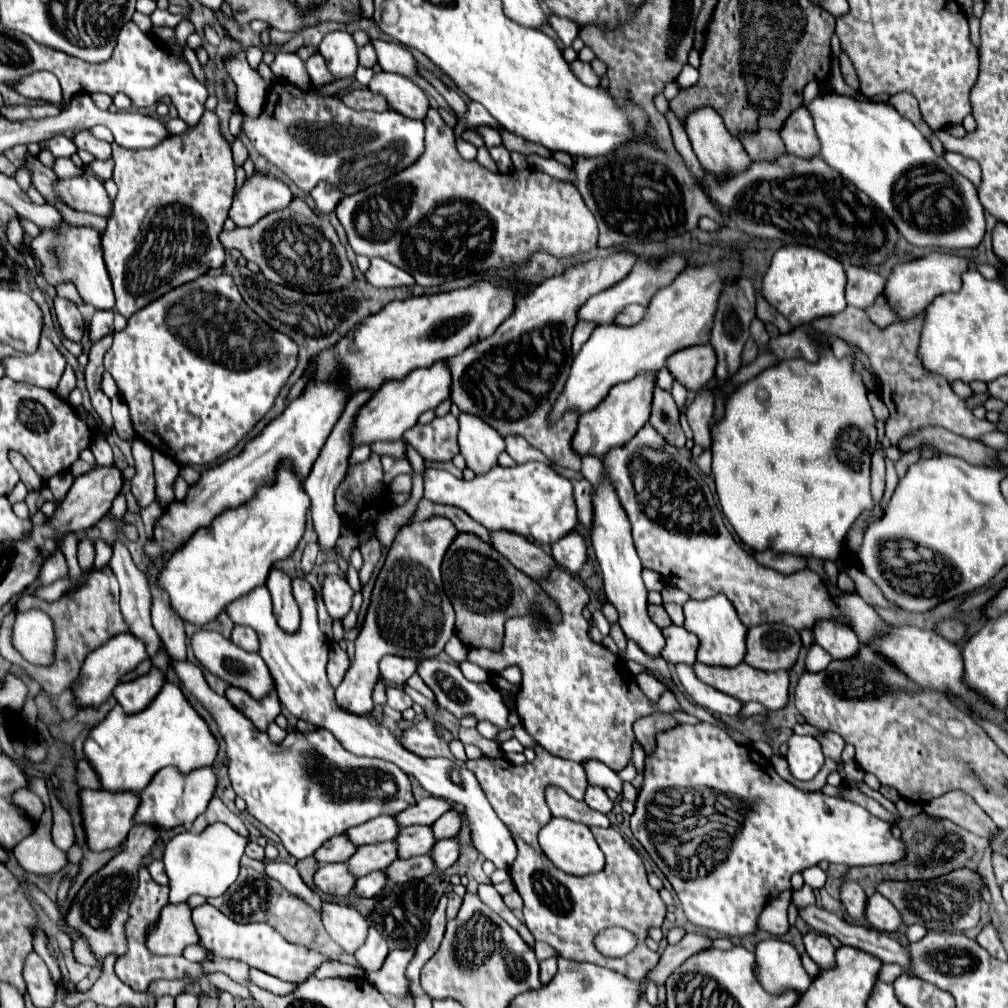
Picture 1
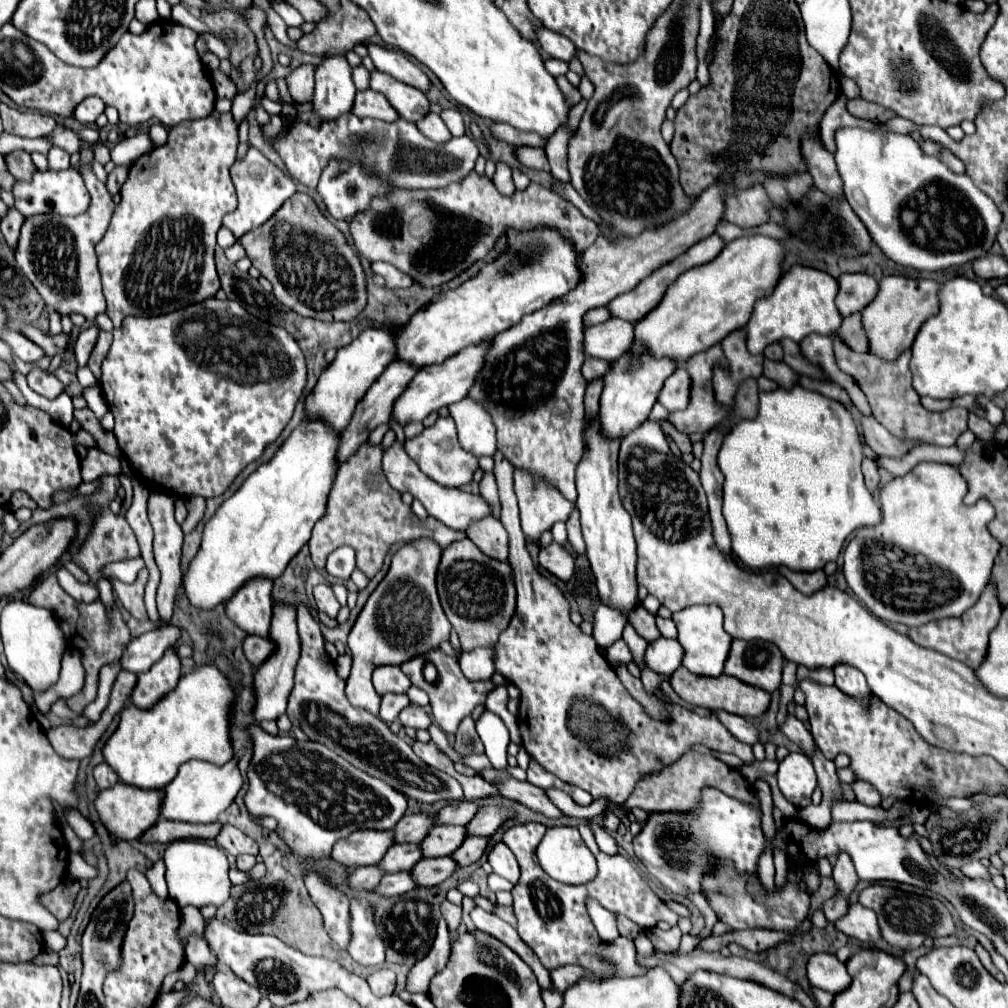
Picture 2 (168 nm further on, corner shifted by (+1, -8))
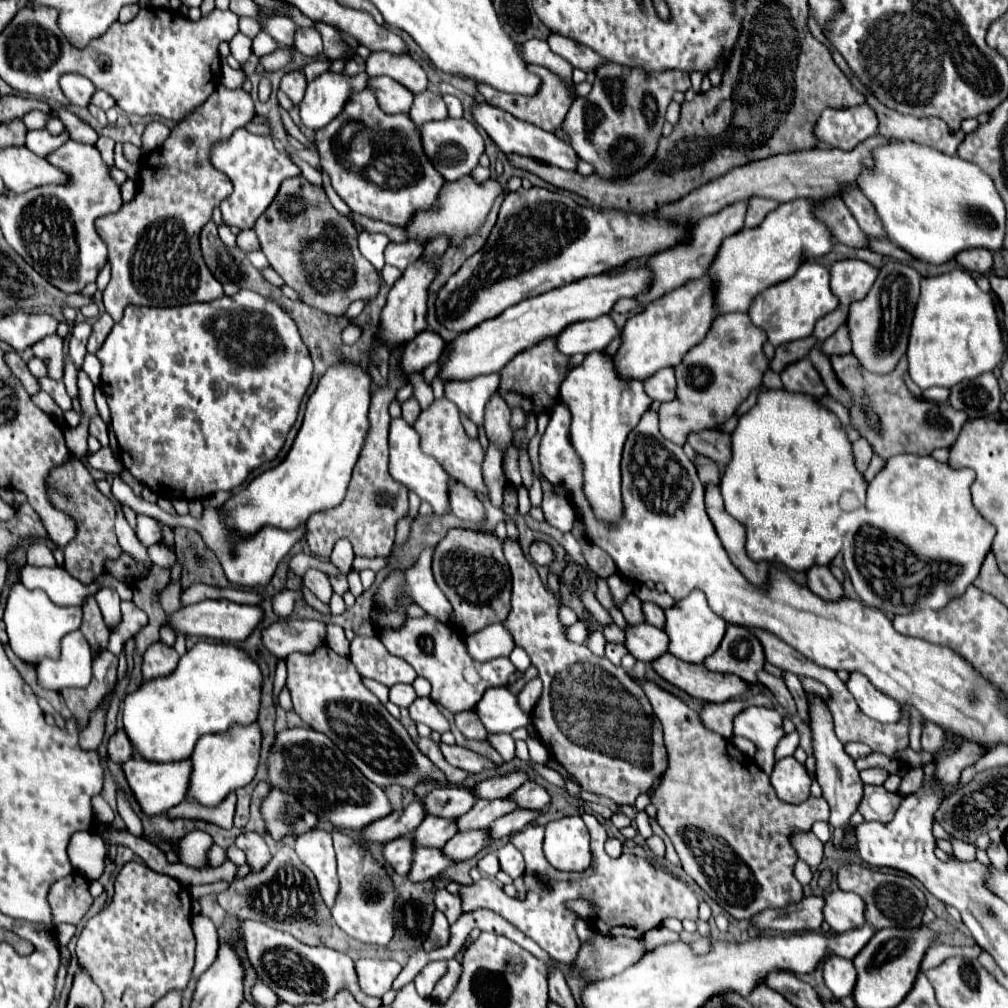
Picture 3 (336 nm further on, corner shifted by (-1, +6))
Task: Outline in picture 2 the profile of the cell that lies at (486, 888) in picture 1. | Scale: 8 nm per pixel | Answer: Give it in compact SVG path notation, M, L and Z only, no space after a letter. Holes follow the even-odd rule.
M479 906L471 910L471 920L479 930L493 934L497 940L501 940L513 952L517 952L529 964L529 968L535 972L541 988L551 988L551 978L549 978L547 968L543 968L543 964L539 964L539 958L535 956L535 952L531 952L531 948L527 948L527 944L523 944L523 940L519 940L519 934L515 932L513 926L509 926L505 920L501 920L499 916L495 916Z

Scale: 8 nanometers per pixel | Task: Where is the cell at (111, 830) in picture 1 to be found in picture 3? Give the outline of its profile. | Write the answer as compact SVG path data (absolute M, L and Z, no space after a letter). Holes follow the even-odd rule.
M129 758L129 762L123 764L123 770L143 812L149 816L155 816L155 814L167 812L169 808L177 806L185 798L185 790L189 786L189 774L193 768L189 766L189 760L153 762L153 760L143 760L143 758Z

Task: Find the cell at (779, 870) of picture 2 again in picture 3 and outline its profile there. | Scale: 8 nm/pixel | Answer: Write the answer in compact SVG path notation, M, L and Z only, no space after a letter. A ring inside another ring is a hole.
M747 708L735 718L735 736L743 736L757 746L755 762L765 774L771 774L775 764L775 746L785 736L781 714L769 708Z

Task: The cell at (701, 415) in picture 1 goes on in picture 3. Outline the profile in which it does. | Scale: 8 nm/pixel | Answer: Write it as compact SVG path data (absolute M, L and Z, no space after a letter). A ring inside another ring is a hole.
M723 314L719 316L705 340L691 348L679 366L675 366L677 396L671 402L661 404L659 430L673 444L683 446L691 432L713 430L725 424L749 396L749 392L761 386L761 378L769 368L763 344L765 332L761 332L747 314Z

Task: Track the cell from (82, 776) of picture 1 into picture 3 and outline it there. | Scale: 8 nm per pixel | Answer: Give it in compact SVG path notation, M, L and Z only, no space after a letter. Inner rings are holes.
M119 728L109 740L109 760L123 764L127 758L131 758L131 754L133 754L133 744L129 742L125 730Z

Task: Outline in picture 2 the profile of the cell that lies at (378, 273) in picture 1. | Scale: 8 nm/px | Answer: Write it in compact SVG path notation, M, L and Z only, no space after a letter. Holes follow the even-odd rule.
M373 262L371 270L379 276L383 276L385 284L389 288L411 288L411 284L413 284L413 280L407 274L399 272L395 266L391 266L387 262Z

